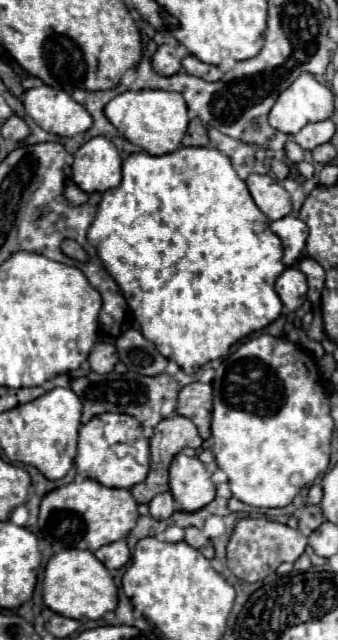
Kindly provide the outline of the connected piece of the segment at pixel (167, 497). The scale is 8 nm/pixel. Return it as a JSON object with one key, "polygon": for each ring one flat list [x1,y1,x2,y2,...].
{"polygon":[[158,493,150,503,150,515,160,521,160,519,168,519,174,511,176,511,176,505,174,505,174,499,172,499,172,493]]}

